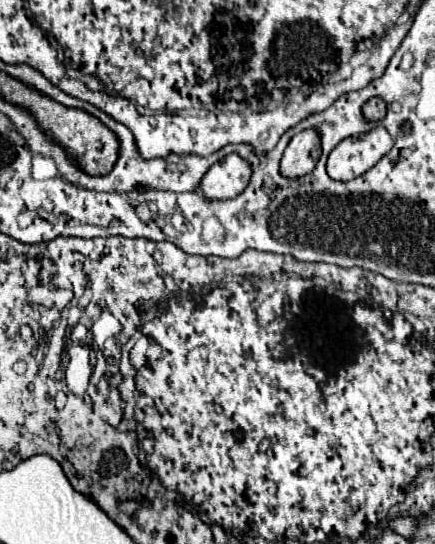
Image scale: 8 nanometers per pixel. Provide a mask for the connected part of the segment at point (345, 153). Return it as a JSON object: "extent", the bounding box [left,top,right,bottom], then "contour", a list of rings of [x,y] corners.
{"extent":[327,126,393,180],"contour":[[[377,126],[365,134],[349,136],[329,154],[327,174],[333,180],[353,180],[373,168],[391,148],[393,138],[383,126]]]}

